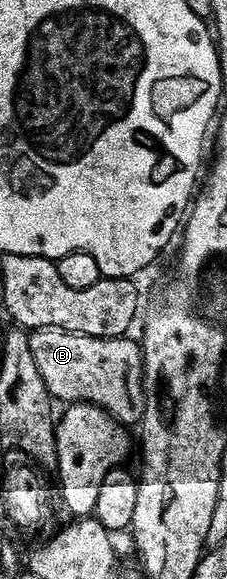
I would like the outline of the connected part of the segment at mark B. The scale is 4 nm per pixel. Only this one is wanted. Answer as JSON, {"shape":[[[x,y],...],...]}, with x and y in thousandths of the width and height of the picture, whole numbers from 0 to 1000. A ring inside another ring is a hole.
{"shape":[[[163,565],[123,587],[150,630],[167,630],[167,646],[203,658],[233,691],[269,689],[282,699],[410,696],[524,731],[612,732],[634,718],[634,618],[595,584],[471,585],[251,565]]]}

